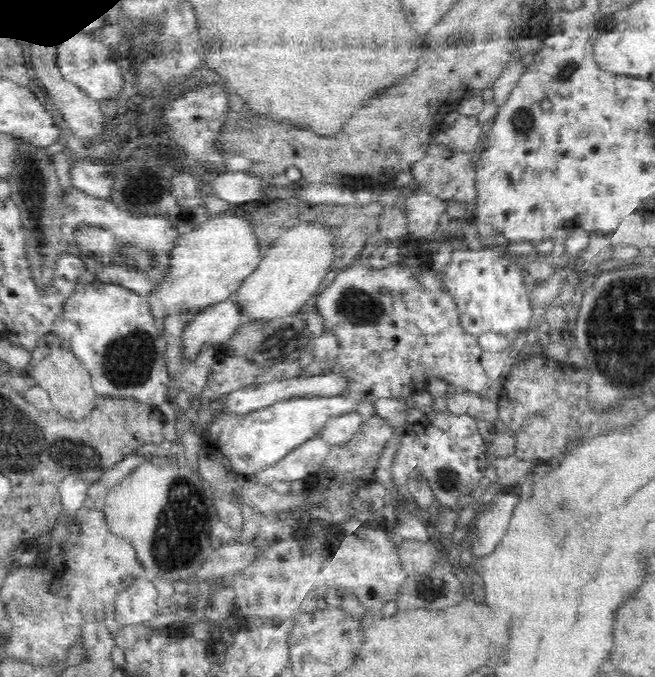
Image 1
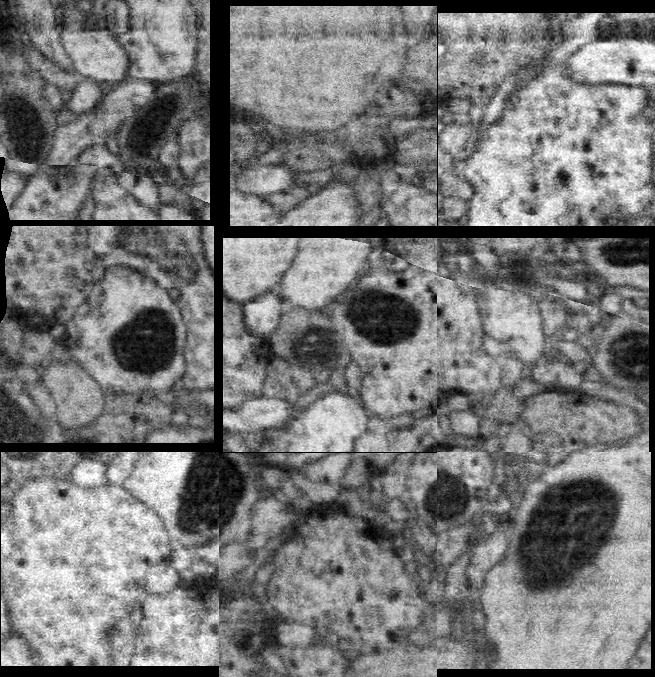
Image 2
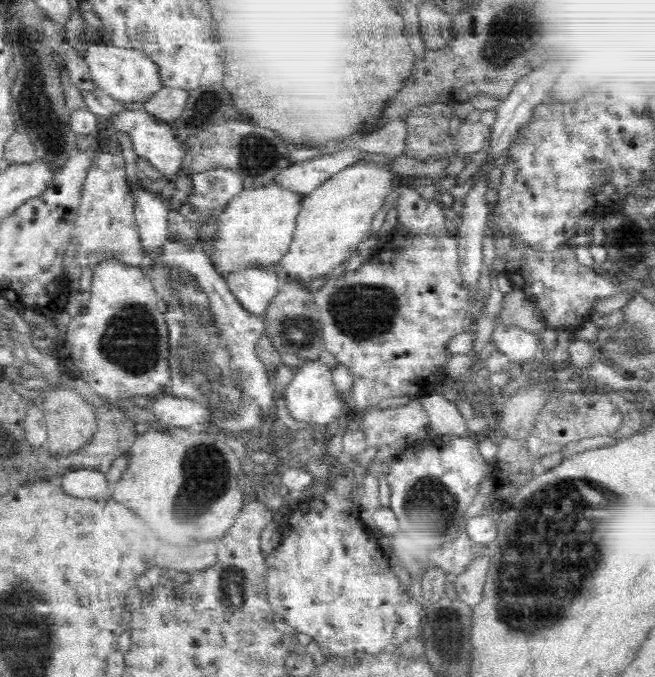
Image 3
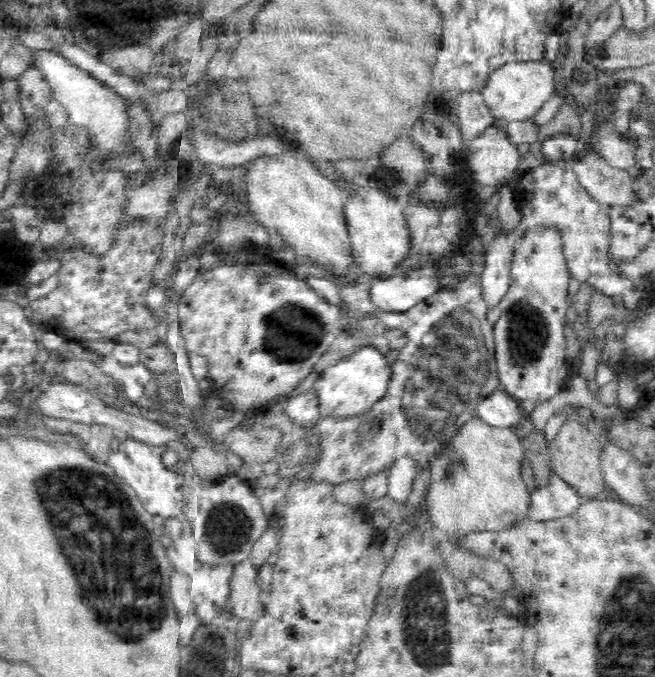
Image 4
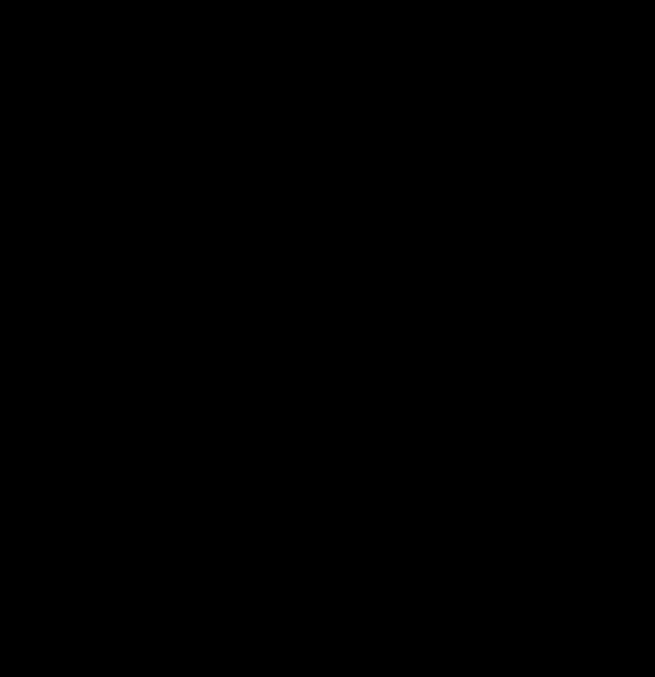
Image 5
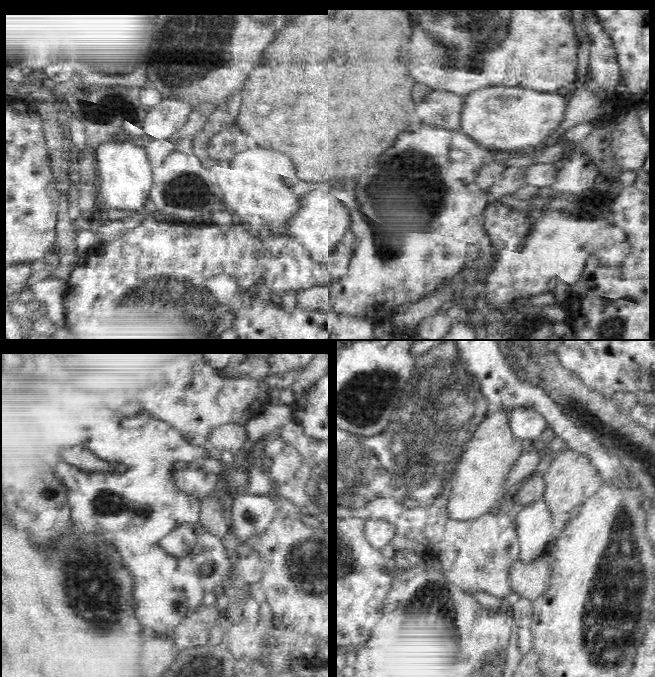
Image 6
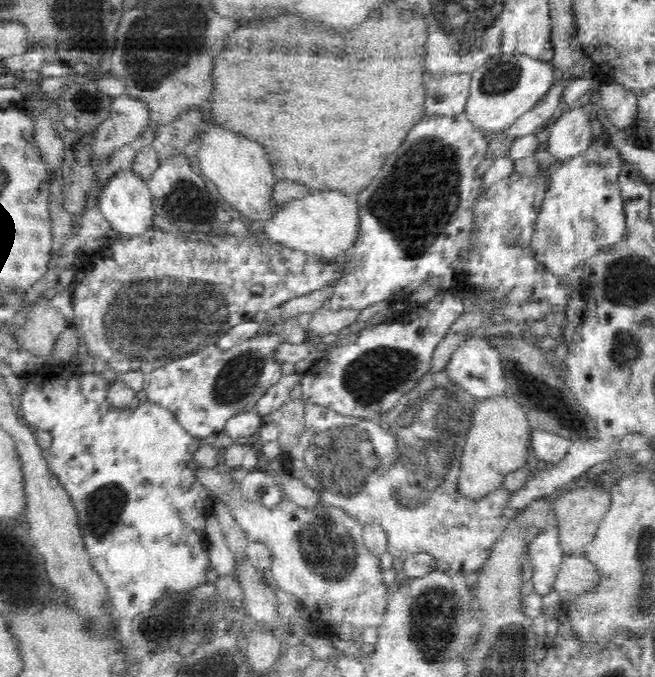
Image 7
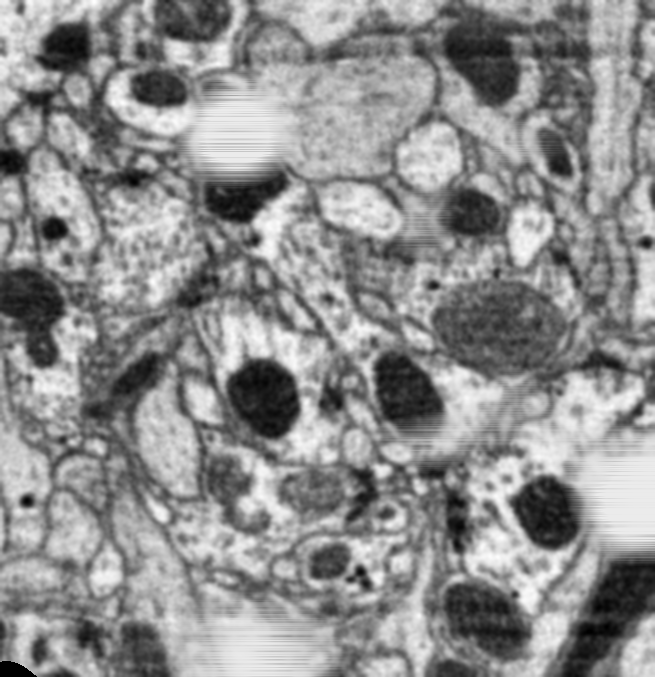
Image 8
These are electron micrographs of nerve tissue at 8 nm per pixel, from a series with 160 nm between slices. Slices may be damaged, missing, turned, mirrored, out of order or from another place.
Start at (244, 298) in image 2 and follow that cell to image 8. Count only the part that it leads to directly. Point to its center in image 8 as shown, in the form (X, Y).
(356, 208)

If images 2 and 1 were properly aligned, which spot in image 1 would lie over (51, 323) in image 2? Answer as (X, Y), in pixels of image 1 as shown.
(36, 333)

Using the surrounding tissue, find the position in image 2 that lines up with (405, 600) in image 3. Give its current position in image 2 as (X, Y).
(419, 605)

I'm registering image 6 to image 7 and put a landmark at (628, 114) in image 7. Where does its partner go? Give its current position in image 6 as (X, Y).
(633, 159)

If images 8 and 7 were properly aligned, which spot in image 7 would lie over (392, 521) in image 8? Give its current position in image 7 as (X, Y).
(266, 508)

